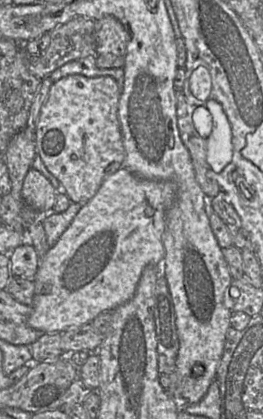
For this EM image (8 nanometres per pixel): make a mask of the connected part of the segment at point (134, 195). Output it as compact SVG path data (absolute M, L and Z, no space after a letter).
M121 167L109 176L96 195L83 204L57 243L40 260L33 278L33 311L28 318L31 328L45 333L63 333L91 323L100 313L113 311L135 294L142 272L149 264L162 265L165 257L163 233L165 214L174 202L176 184L172 181L147 180Z

